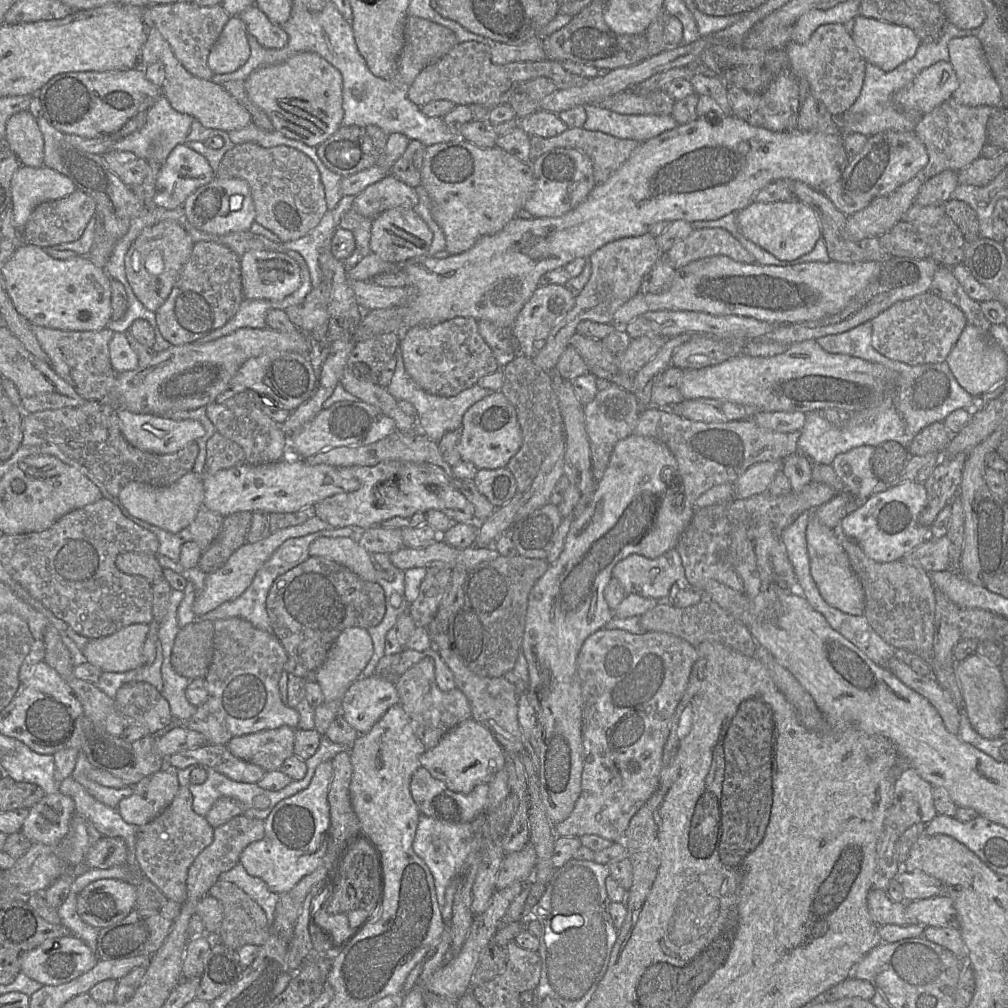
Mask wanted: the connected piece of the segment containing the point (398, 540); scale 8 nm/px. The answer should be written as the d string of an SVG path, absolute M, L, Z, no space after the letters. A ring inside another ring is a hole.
M381 526L367 528L358 543L369 553L392 554L404 547L401 528Z

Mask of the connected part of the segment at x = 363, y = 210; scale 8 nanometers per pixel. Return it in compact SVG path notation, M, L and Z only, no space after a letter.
M388 173L356 195L352 209L373 220L387 209L396 207L414 209L417 203L415 188Z

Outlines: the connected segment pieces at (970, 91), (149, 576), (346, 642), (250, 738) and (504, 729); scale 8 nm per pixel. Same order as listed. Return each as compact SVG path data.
M956 37L949 41L949 63L952 65L958 80L958 86L952 94L952 99L958 104L976 106L1002 106L1000 87L987 63L982 45L977 37Z
M126 552L121 553L115 560L116 567L129 575L140 575L149 583L159 582L163 577L163 567L156 555Z
M351 627L343 630L328 652L325 662L311 673L321 687L324 702L341 701L348 688L361 677L373 654L373 642L366 629Z
M281 726L252 734L236 736L226 744L236 757L262 767L278 770L293 755L295 729Z
M435 621L426 628L430 636L432 647L439 653L443 662L453 674L455 688L458 688L466 696L470 709L471 718L487 727L506 754L522 754L523 741L520 725L518 722L518 698L520 692L517 687L502 677L482 677L470 669L452 652L448 635L435 629Z

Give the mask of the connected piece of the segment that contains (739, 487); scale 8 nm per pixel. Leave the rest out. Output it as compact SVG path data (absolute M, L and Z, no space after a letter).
M783 460L762 461L750 466L735 483L734 498L749 498L767 492L775 476L781 470Z

